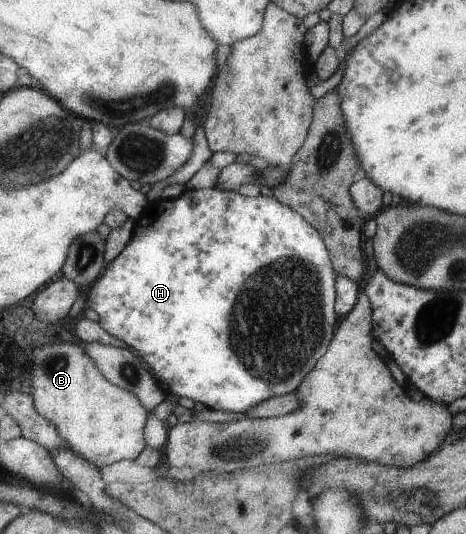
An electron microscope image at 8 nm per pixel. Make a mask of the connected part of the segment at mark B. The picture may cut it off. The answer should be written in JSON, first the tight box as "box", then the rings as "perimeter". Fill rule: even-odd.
{"box":[31,343,148,470],"perimeter":[[[81,343],[40,346],[35,349],[32,360],[31,395],[36,411],[57,427],[71,451],[102,470],[112,464],[139,457],[139,453],[145,449],[143,427],[147,427],[148,412],[135,394],[114,385],[100,373],[99,367],[84,353]]]}

